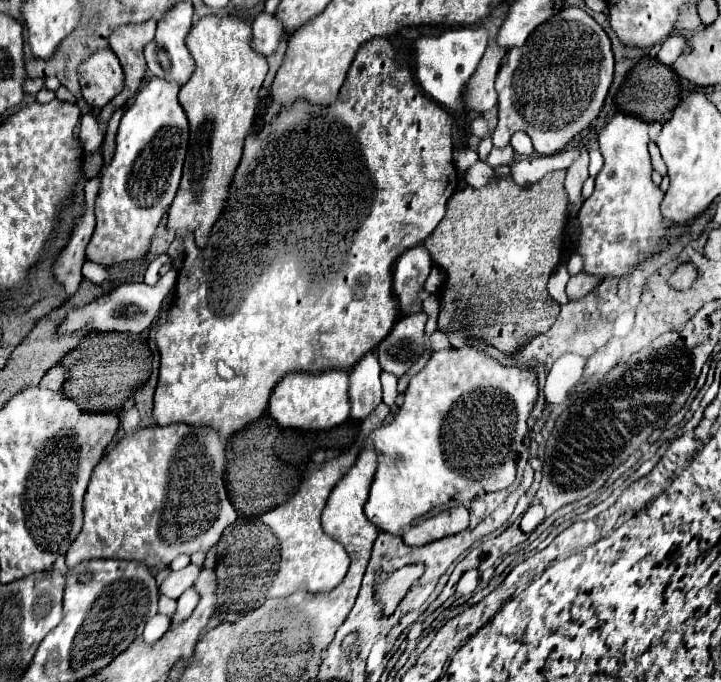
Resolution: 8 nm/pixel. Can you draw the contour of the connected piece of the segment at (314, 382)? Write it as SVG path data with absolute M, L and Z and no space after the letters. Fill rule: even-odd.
M329 368L325 372L291 372L275 388L269 400L269 414L283 428L329 430L343 424L351 414L349 402L349 372L343 368Z

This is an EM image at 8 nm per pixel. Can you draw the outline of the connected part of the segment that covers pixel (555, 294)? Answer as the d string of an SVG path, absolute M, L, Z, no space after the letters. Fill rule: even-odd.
M555 270L555 272L551 274L551 278L549 278L547 290L549 290L551 298L553 298L555 302L559 302L559 304L569 302L567 294L565 294L565 286L567 286L567 280L569 280L569 278L571 278L571 276L569 276L567 270Z

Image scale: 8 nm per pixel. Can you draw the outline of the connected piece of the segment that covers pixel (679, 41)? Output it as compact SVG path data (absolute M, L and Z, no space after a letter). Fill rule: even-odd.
M673 34L673 36L665 38L665 42L661 44L661 50L657 52L657 60L665 66L671 66L681 56L683 48L685 48L685 38Z

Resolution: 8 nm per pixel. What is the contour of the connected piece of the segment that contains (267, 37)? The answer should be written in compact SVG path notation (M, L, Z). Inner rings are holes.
M261 12L253 20L253 48L263 56L269 56L277 50L283 34L285 34L285 30L273 14Z

